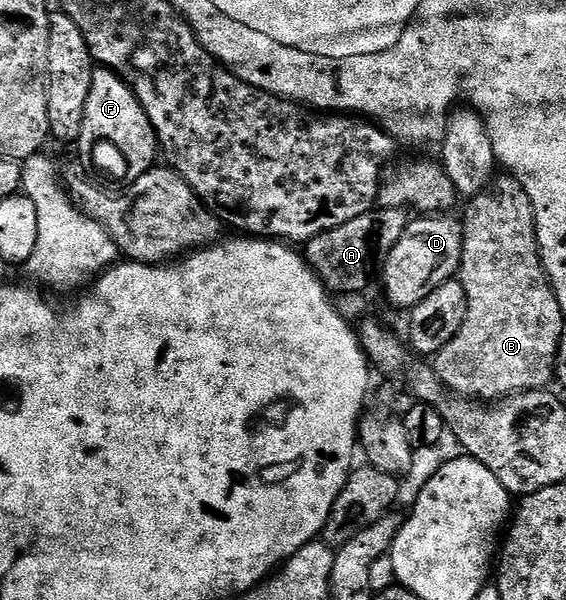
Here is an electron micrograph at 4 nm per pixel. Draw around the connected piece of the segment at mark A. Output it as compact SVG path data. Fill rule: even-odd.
M377 207L338 228L329 229L304 244L304 257L311 270L333 295L367 291L372 272L385 261L410 221L405 209Z

